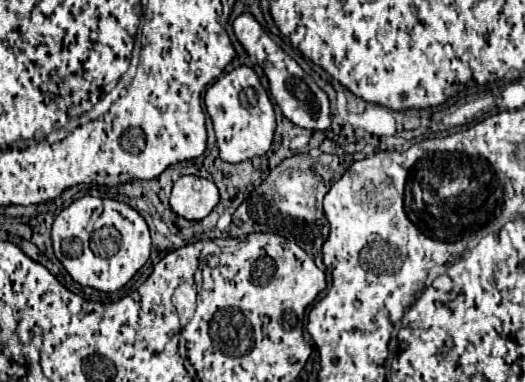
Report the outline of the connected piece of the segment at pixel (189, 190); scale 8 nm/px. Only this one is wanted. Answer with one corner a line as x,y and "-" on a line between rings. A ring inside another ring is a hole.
185,175
173,183
169,203
177,215
189,221
199,221
215,209
219,203
219,191
209,179

